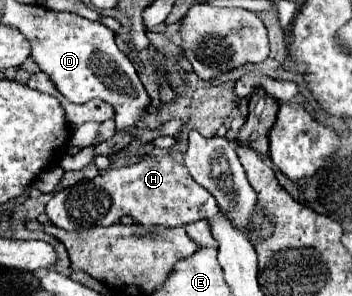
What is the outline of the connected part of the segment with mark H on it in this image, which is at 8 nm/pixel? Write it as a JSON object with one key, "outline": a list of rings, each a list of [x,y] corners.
{"outline":[[[164,151],[160,157],[142,159],[122,169],[110,169],[92,181],[80,181],[54,193],[46,205],[48,219],[56,227],[70,231],[92,229],[96,225],[106,227],[118,223],[122,217],[132,217],[142,225],[184,227],[200,219],[212,219],[218,211],[212,193],[202,189],[202,185],[182,169],[180,151]]]}

